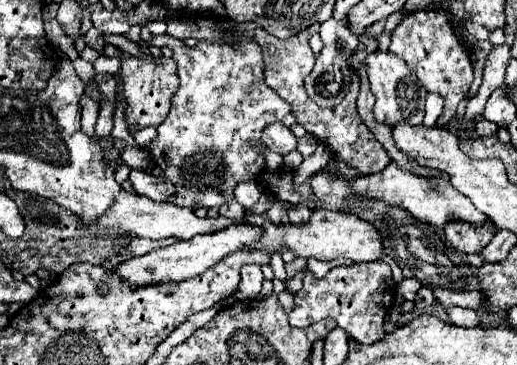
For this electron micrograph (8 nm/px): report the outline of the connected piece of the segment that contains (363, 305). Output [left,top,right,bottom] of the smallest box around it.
[289,261,395,343]

